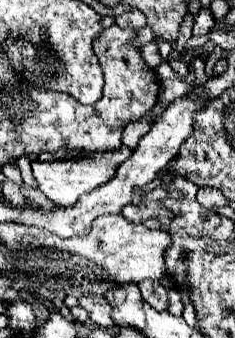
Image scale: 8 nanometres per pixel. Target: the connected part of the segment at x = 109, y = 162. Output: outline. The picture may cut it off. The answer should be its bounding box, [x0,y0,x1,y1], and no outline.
[31,145,131,207]

